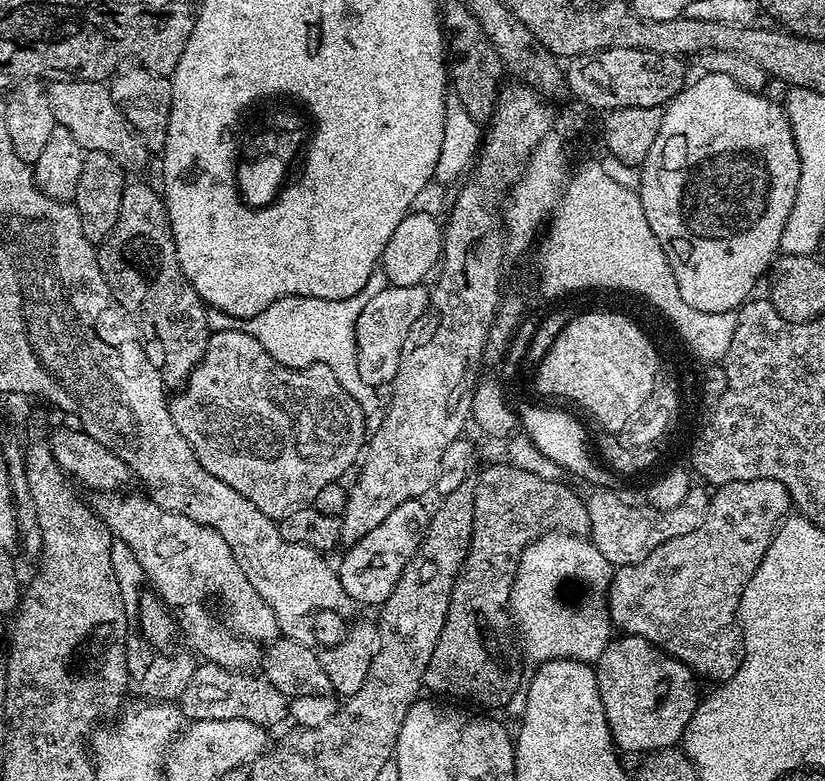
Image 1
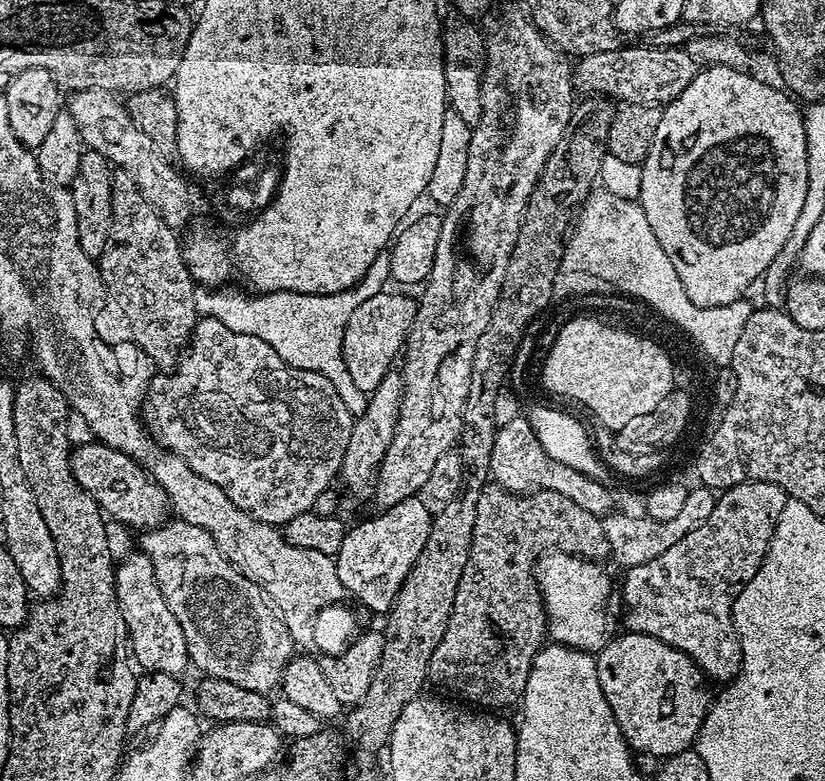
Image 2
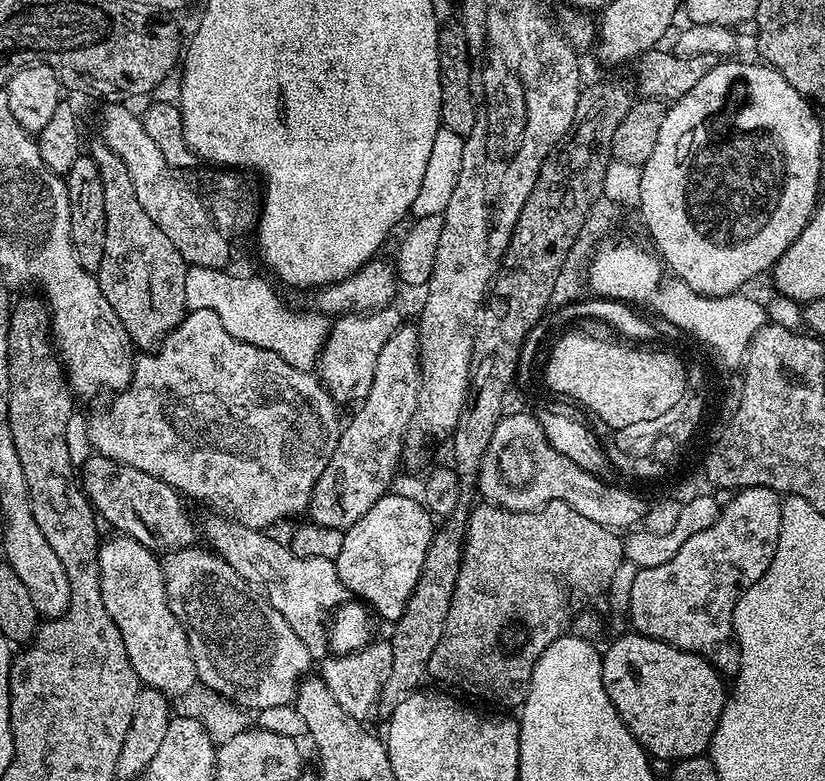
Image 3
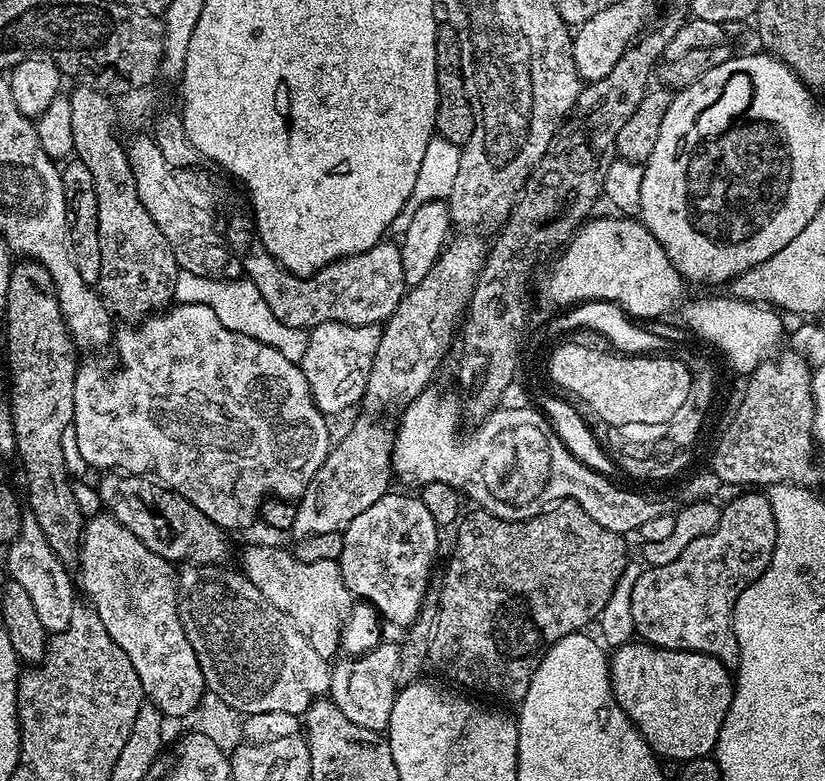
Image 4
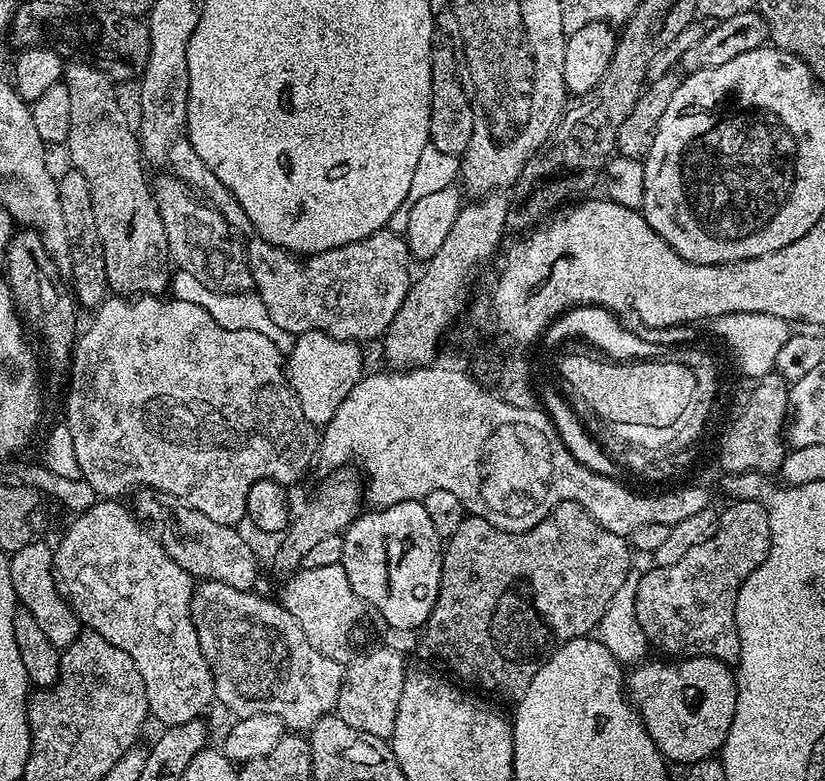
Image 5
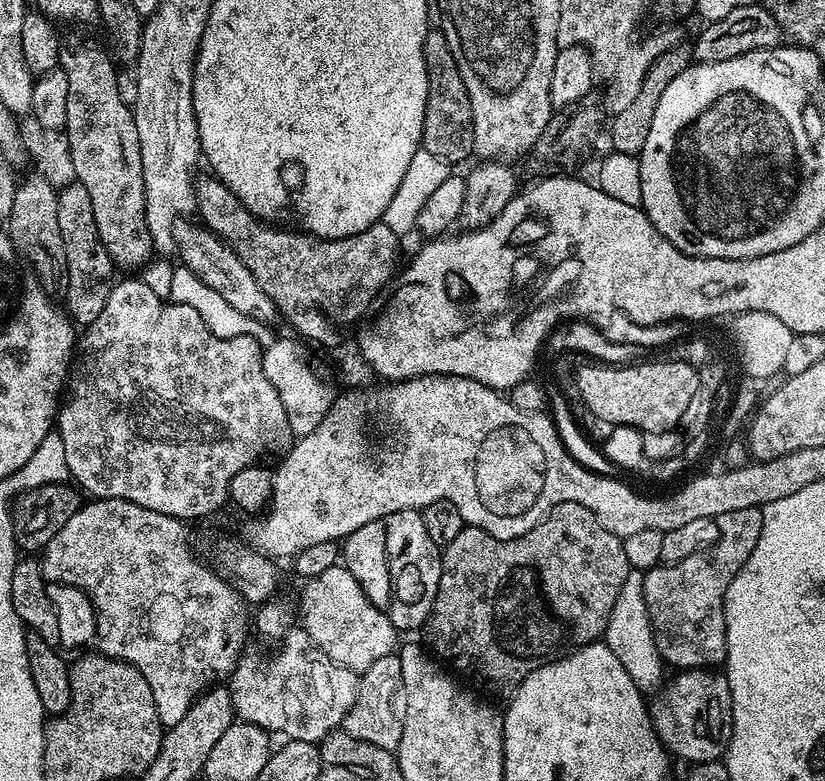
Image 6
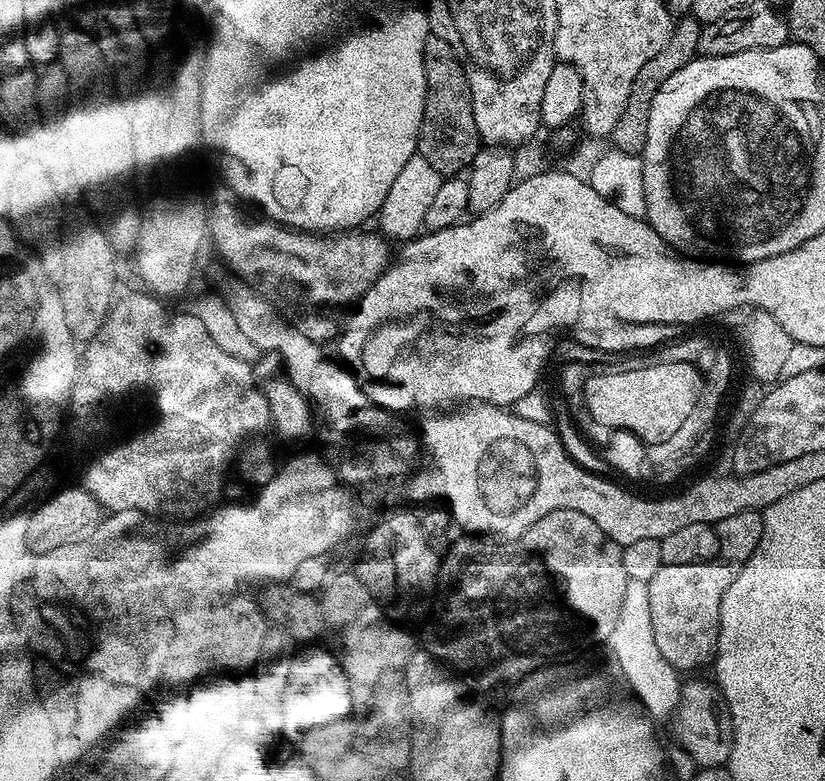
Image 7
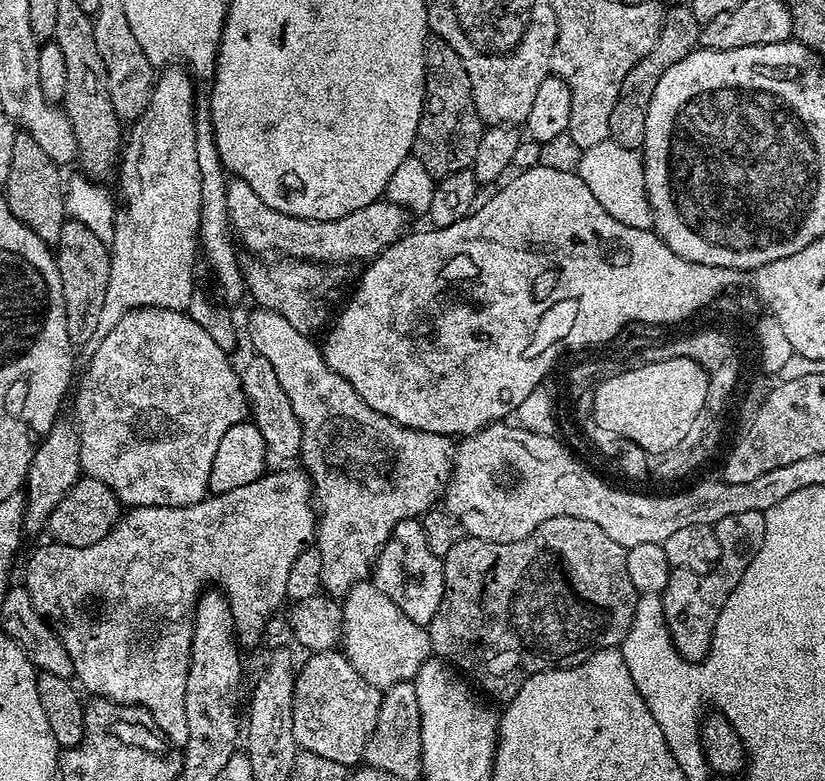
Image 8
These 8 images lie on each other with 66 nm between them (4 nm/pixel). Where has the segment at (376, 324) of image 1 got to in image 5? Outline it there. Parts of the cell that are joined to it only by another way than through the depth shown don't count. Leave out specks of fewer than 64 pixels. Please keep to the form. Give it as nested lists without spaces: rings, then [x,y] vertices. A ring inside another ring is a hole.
[[[301,332],[293,339],[292,351],[286,356],[288,382],[302,406],[302,414],[306,414],[312,424],[328,424],[338,406],[342,406],[346,394],[350,394],[360,377],[365,375],[364,356],[360,348],[359,343],[335,340],[325,332]]]

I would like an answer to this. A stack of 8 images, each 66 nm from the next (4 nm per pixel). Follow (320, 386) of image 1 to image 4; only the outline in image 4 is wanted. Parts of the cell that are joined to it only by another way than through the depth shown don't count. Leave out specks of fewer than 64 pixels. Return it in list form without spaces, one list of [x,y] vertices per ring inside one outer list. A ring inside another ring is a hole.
[[[176,304],[159,314],[149,316],[139,326],[120,327],[114,332],[114,349],[116,348],[117,358],[121,360],[120,368],[107,368],[96,360],[88,360],[85,364],[83,361],[77,367],[74,378],[72,427],[78,436],[80,453],[89,469],[101,468],[104,474],[117,472],[141,477],[147,474],[152,480],[188,499],[210,522],[225,530],[248,528],[255,520],[257,522],[264,501],[269,497],[292,502],[303,494],[333,448],[334,436],[332,438],[328,433],[329,417],[318,410],[299,364],[290,362],[290,358],[282,358],[282,354],[278,354],[274,346],[266,346],[246,334],[226,330],[226,326],[218,322],[218,314],[214,314],[210,306],[201,304]]]

